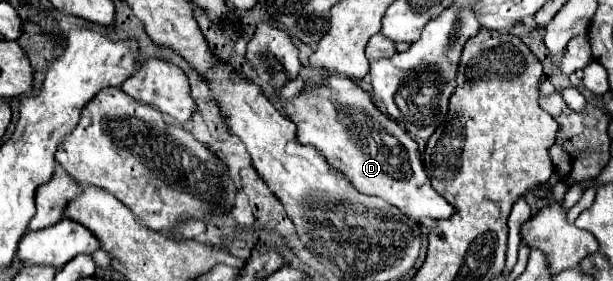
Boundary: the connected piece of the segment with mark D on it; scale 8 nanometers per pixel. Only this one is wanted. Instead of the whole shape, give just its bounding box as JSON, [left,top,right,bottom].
[280,76,456,220]

